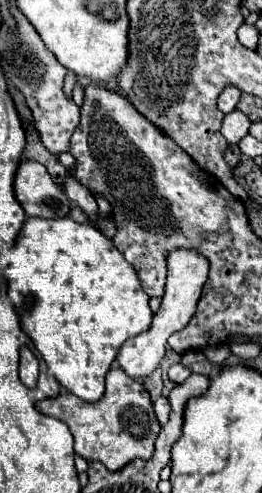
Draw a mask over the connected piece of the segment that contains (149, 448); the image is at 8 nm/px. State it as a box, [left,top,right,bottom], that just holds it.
[36,367,160,471]

